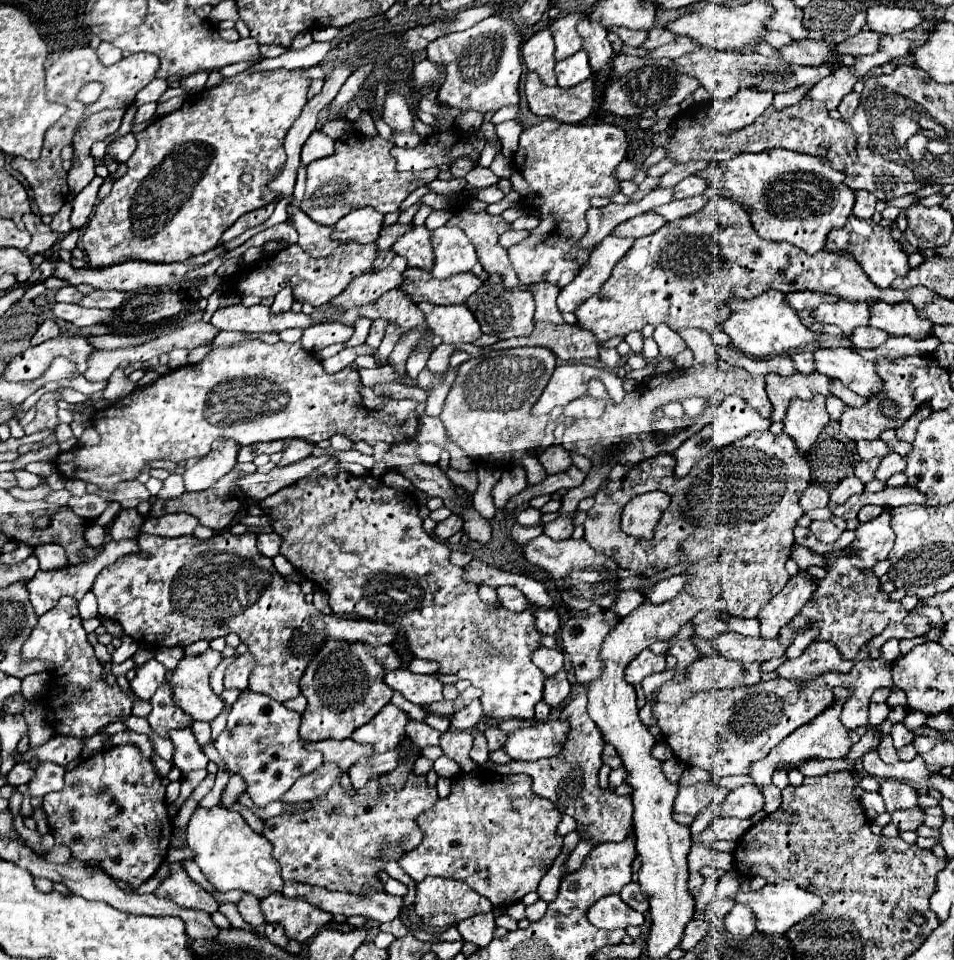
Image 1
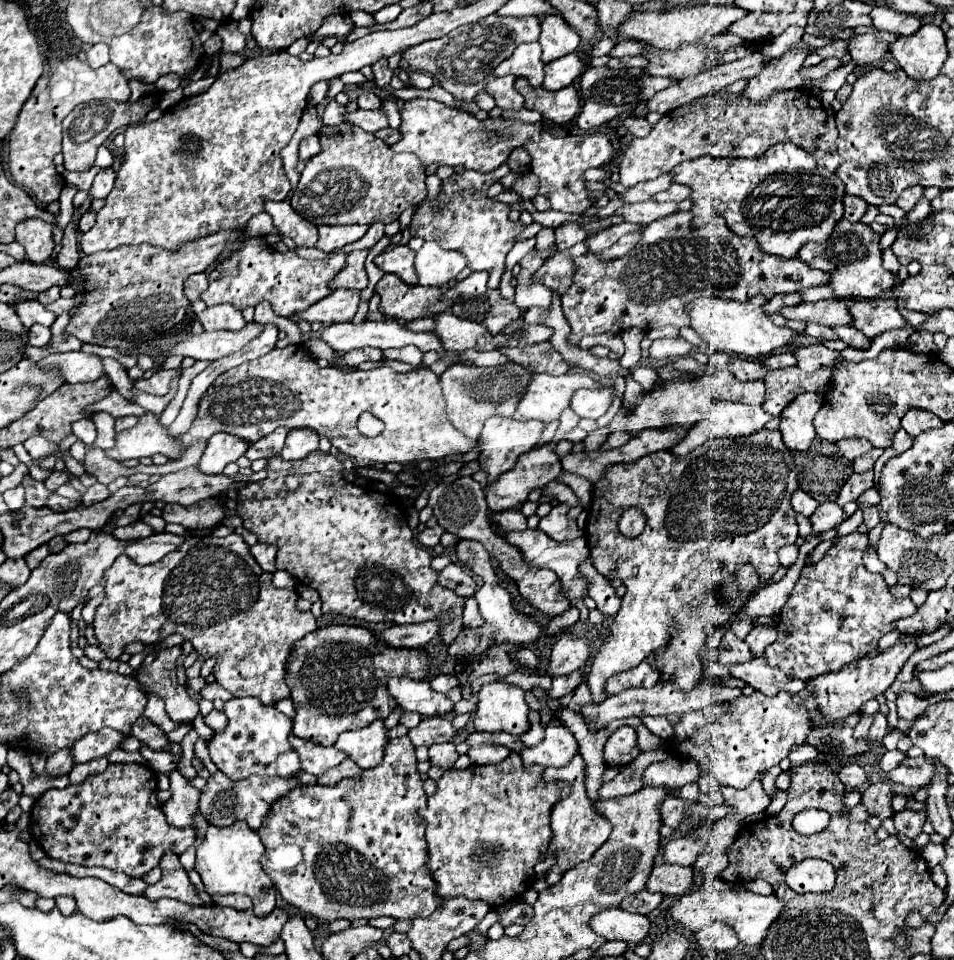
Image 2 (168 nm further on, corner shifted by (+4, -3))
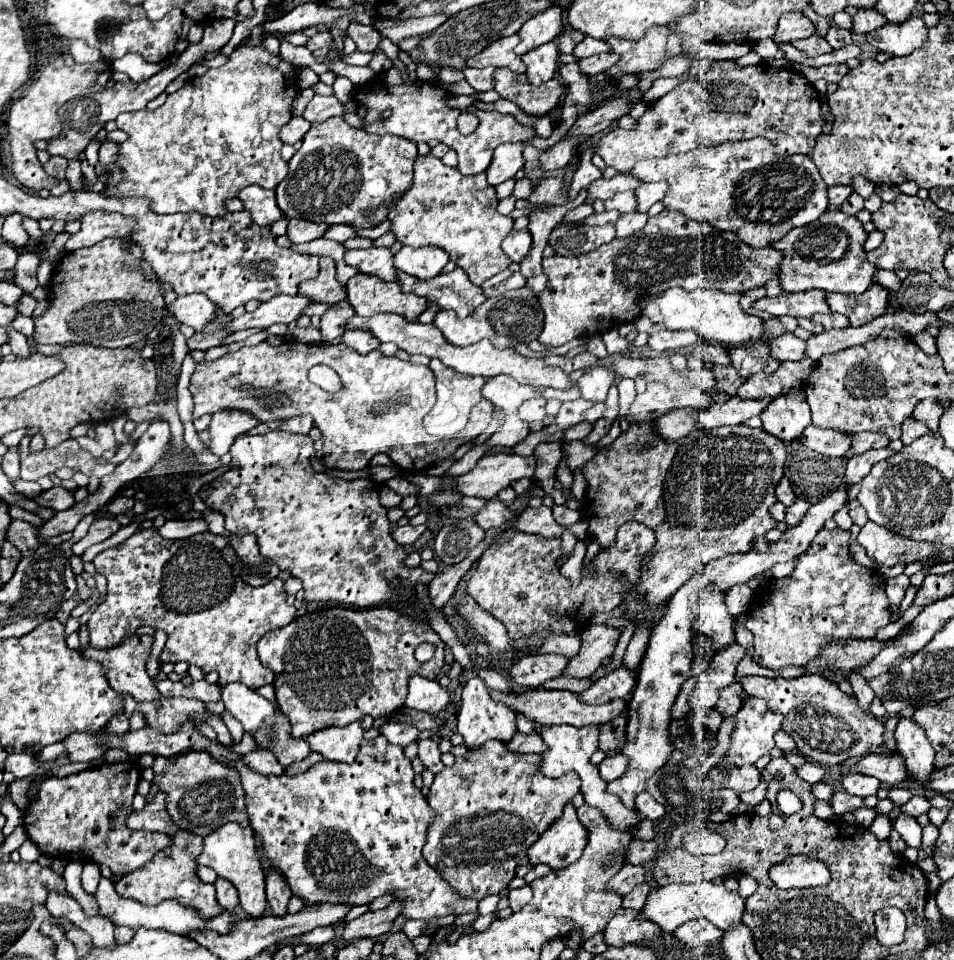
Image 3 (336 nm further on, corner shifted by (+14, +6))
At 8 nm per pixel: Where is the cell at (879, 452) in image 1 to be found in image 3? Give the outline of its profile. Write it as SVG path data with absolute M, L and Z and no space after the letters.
M809 425L803 431L801 441L809 449L829 457L843 457L851 449L851 437L847 433L841 433L837 429L821 429L815 425Z

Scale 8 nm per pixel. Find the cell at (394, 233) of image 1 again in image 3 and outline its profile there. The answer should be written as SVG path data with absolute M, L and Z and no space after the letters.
M321 257L321 265L319 267L321 267L319 269L319 277L301 283L299 293L311 297L317 303L339 303L339 301L347 299L345 285L341 285L337 281L335 261L331 257Z

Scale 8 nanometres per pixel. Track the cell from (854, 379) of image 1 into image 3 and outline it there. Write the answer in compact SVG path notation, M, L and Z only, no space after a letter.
M783 333L781 337L769 341L771 355L779 361L801 361L805 357L805 341L793 333Z

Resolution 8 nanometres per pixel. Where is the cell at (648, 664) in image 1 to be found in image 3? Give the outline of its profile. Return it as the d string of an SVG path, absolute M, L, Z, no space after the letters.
M621 665L615 671L611 671L609 675L597 679L587 691L583 691L579 695L579 699L585 703L593 703L593 705L607 703L617 697L629 699L635 689L635 683L637 683L635 671L629 671L629 667Z

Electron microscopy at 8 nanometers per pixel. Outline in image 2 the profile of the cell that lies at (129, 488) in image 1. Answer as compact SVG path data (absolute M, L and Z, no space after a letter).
M95 482L95 484L93 484L93 486L89 486L89 488L87 488L87 492L81 496L81 502L83 502L83 504L95 504L95 502L105 500L107 496L109 496L107 486L103 486L103 484Z

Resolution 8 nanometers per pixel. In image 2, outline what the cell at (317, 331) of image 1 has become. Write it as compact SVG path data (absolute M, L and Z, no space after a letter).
M385 320L385 322L361 322L361 324L353 324L353 322L343 322L343 324L331 324L331 326L325 326L323 332L321 332L321 340L325 340L333 350L337 352L349 352L349 350L355 350L355 348L365 348L365 346L373 346L373 348L381 348L381 350L387 350L387 348L403 348L403 346L417 346L421 352L437 352L441 360L445 360L447 364L467 364L463 360L461 354L455 354L455 352L447 352L443 346L441 346L441 340L435 332L411 332L407 330L401 322L397 320Z

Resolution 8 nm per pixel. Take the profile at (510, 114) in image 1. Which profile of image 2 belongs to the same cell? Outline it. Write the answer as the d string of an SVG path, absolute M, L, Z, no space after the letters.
M507 75L505 78L495 78L493 82L487 84L485 92L491 94L495 104L503 110L521 108L523 106L523 96L513 88L513 82L515 82L515 76L513 75Z

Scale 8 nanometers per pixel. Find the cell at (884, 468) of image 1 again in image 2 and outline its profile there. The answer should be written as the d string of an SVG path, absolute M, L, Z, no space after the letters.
M869 488L859 500L857 500L857 506L863 508L863 506L877 506L879 504L879 494L875 488Z

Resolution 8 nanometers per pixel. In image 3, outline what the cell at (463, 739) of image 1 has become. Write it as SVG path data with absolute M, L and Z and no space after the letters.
M421 739L419 741L419 759L433 773L439 773L443 769L441 751L439 751L439 745L433 739Z

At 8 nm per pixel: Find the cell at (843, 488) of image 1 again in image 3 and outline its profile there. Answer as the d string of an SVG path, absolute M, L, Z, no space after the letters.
M885 447L885 449L869 449L869 451L861 453L861 455L851 457L849 463L847 463L847 469L845 469L843 485L849 487L849 489L857 487L861 483L861 479L869 473L869 469L871 469L873 463L877 463L881 459L887 459L891 455L893 455L893 451L889 447Z

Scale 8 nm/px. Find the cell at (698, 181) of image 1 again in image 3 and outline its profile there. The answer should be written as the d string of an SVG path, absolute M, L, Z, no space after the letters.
M655 181L655 183L643 183L635 195L637 195L637 201L639 201L639 209L641 211L647 211L653 203L661 201L665 197L665 191L667 191L669 183L665 181Z

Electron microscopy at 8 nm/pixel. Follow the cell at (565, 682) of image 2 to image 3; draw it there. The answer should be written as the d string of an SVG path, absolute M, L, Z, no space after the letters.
M589 625L583 633L583 645L575 657L569 659L565 667L565 675L585 679L597 667L605 657L611 657L617 645L617 639L621 635L619 629L611 629L607 625Z

